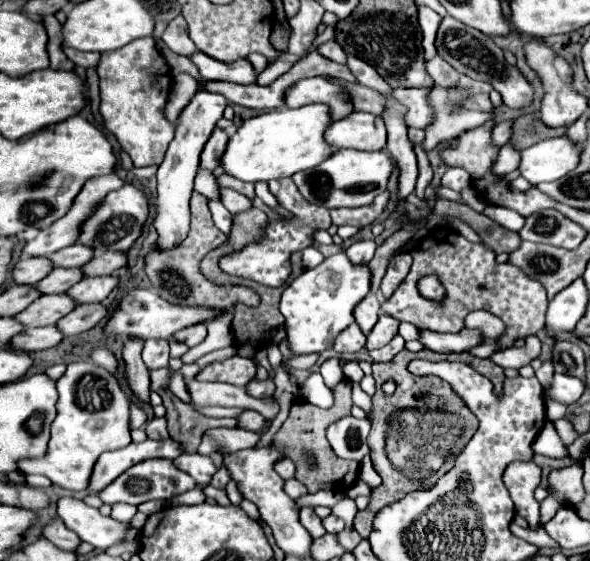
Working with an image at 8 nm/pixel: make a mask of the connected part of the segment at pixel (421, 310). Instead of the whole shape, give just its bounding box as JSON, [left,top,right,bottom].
[381,230,547,348]

